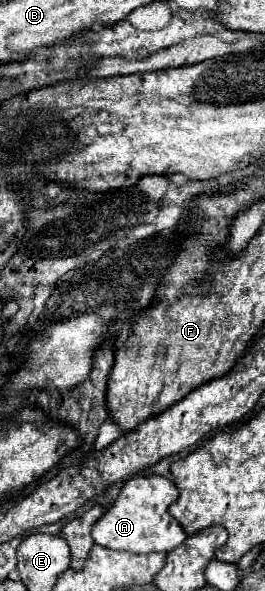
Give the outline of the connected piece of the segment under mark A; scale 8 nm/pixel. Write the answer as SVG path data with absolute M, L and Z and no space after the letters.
M133 476L125 480L115 504L95 522L91 528L91 536L95 544L111 548L111 550L127 550L135 554L149 552L171 552L187 534L181 524L169 516L167 508L177 500L175 484L165 476Z

